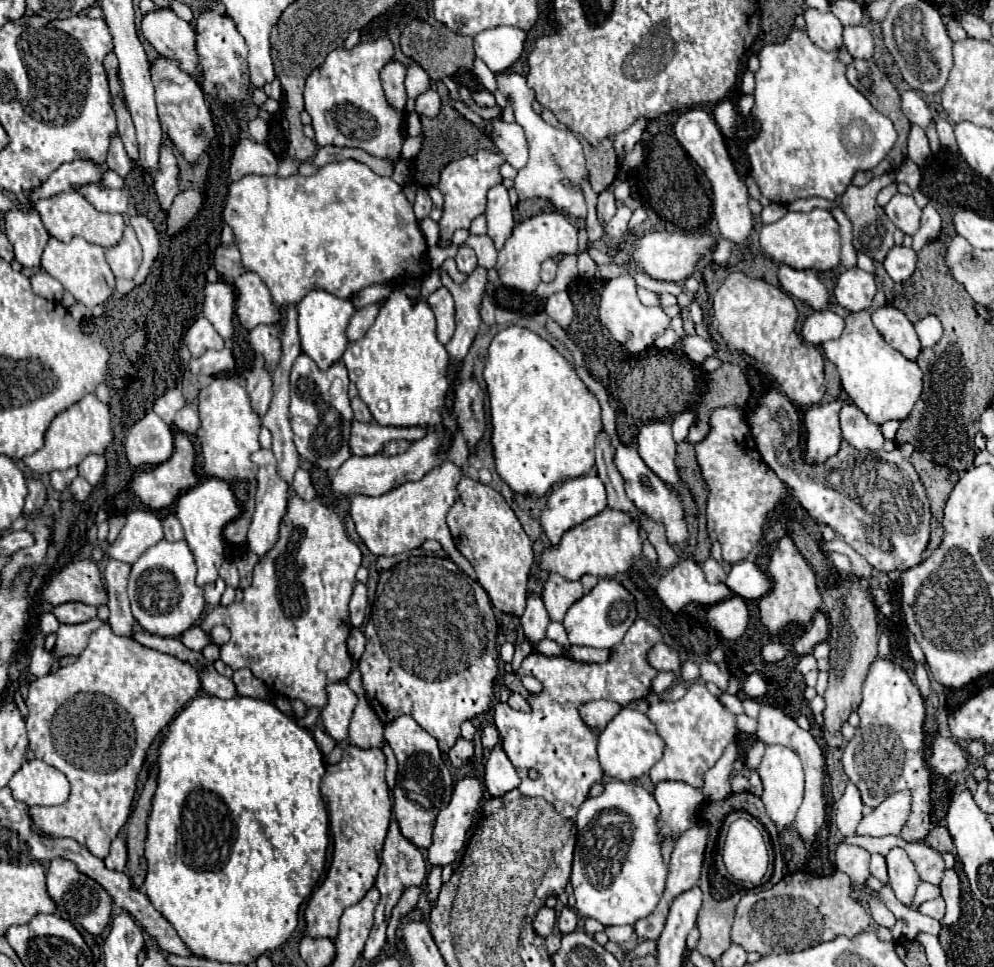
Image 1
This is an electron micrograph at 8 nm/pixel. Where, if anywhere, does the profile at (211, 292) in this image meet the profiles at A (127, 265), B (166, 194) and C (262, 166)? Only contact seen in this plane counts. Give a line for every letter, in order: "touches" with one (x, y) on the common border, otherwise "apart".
A: apart
B: apart
C: apart

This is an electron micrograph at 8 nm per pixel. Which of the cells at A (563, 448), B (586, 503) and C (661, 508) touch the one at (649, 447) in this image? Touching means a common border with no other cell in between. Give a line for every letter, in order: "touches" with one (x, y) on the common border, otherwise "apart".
A: apart
B: apart
C: touches (651, 469)

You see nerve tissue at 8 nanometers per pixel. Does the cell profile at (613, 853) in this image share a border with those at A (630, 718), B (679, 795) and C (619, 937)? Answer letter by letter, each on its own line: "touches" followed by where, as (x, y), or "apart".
A: touches (622, 779)
B: touches (658, 817)
C: touches (618, 924)

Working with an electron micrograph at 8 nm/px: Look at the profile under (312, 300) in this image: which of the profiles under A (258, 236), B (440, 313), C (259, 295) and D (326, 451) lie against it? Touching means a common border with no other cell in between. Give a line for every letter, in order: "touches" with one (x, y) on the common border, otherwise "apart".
A: touches (325, 291)
B: apart
C: apart
D: touches (315, 362)

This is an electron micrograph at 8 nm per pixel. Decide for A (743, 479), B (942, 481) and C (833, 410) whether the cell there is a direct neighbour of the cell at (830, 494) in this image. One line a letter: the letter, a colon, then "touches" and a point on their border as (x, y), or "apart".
A: touches (765, 461)
B: touches (926, 496)
C: touches (818, 461)

